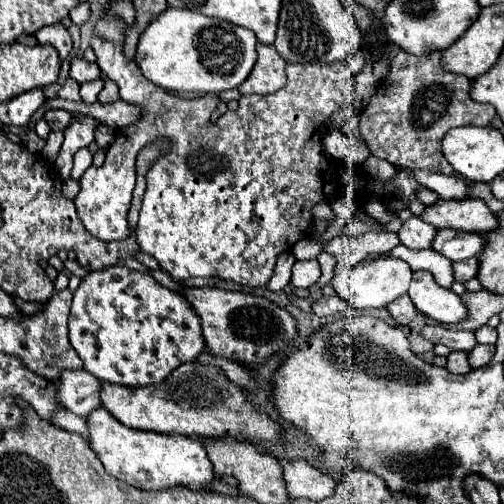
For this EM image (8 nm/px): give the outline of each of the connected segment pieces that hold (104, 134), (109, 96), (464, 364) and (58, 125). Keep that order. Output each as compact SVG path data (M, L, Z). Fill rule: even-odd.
M101 124L95 132L95 142L99 144L99 148L107 148L113 142L113 130L105 124Z
M105 82L103 90L99 92L99 102L101 104L113 104L119 100L119 90L117 90L117 84L115 82Z
M451 352L447 356L447 366L445 366L451 374L467 374L471 370L469 362L467 362L467 354L465 352Z
M47 110L45 112L45 122L49 124L49 128L55 130L65 130L71 122L71 114L67 110Z

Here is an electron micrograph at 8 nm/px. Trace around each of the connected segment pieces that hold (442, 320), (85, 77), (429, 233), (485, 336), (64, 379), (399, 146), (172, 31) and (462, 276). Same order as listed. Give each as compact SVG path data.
M413 272L409 296L419 312L439 324L459 324L467 318L463 298L451 288L443 288L429 272Z
M73 58L71 60L71 78L77 80L79 84L97 80L99 76L101 76L101 70L97 68L97 64L91 64L91 62L83 60L83 58Z
M411 216L407 222L403 222L401 230L397 232L401 244L405 244L407 248L431 248L433 240L437 236L437 228L429 226L427 222L423 222L417 216Z
M483 326L481 330L477 330L477 344L495 344L495 340L497 340L495 328Z
M65 370L59 378L59 402L73 414L89 416L93 410L101 408L101 380L87 370Z
M401 50L391 60L389 74L379 82L375 96L361 114L359 128L363 142L373 156L383 158L397 168L453 174L451 164L441 152L445 134L457 126L491 126L497 116L493 106L475 102L469 96L469 90L469 78L441 68L441 52L413 58Z
M169 8L169 10L165 10L165 14L157 16L139 36L135 60L137 60L141 72L147 80L151 80L153 84L157 84L169 92L211 92L211 94L219 94L223 90L237 88L249 76L249 72L253 70L255 60L257 60L257 50L255 50L257 42L259 42L257 36L247 28L239 28L239 26L233 26L229 22L209 18L201 12Z
M469 258L465 262L457 262L457 264L453 264L453 270L455 270L455 280L467 282L467 280L477 276L477 272L479 272L479 260L477 258Z

